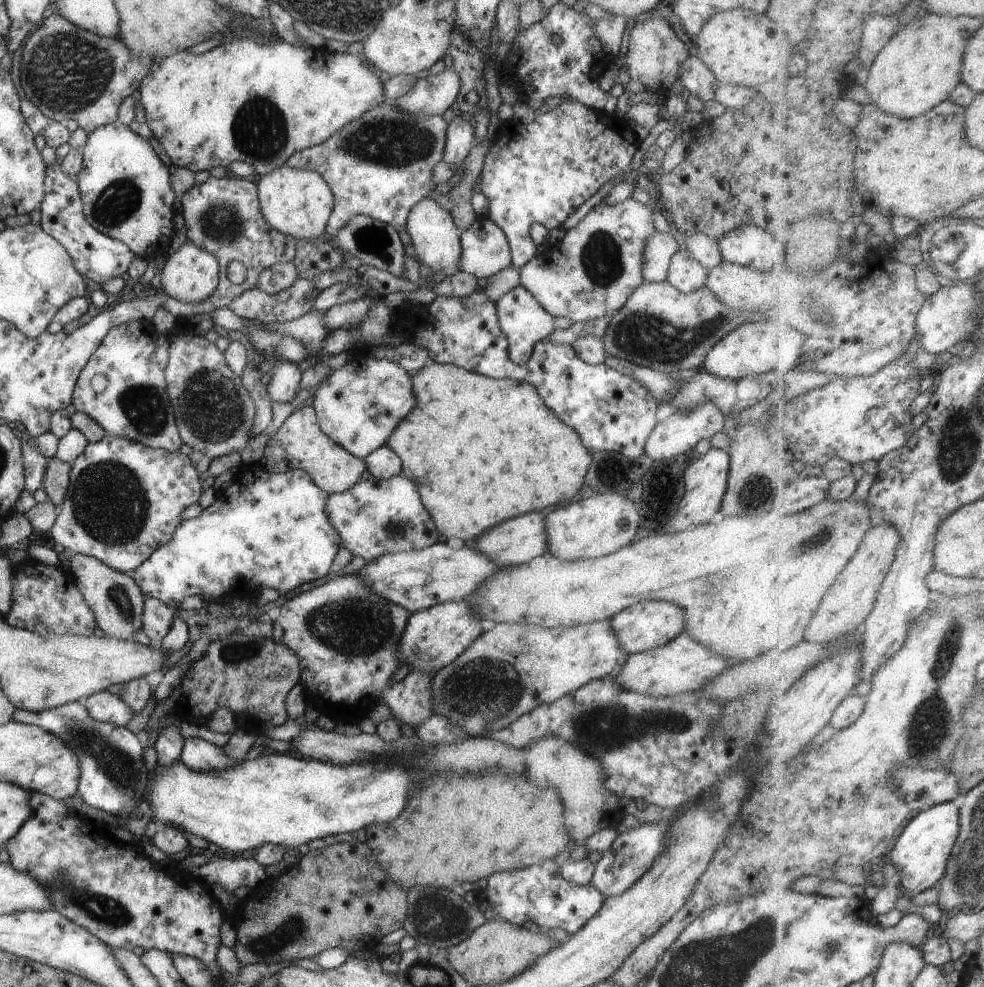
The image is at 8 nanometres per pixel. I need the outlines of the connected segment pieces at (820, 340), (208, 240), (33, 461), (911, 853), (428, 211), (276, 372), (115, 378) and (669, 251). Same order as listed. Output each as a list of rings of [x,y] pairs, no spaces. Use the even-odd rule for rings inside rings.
[[[883,243],[872,252],[867,251],[859,262],[851,262],[848,255],[837,257],[833,264],[813,277],[806,277],[804,272],[793,272],[788,266],[758,271],[721,260],[707,273],[704,286],[726,307],[767,313],[771,321],[788,321],[795,326],[807,337],[804,359],[807,364],[810,362],[811,371],[835,377],[872,377],[908,352],[912,340],[917,338],[916,322],[927,298],[917,286],[916,267],[895,260],[891,252],[891,248]]]
[[[229,174],[222,178],[208,177],[181,195],[180,214],[187,229],[187,240],[217,259],[218,283],[215,290],[198,303],[184,303],[163,294],[160,307],[177,319],[200,313],[207,314],[216,308],[227,307],[236,296],[249,292],[255,286],[262,270],[277,263],[287,262],[296,253],[296,238],[281,234],[266,223],[260,211],[257,187],[247,180]],[[231,260],[237,260],[246,268],[246,276],[241,284],[233,284],[225,277],[226,266]]]
[[[17,429],[20,440],[20,451],[22,456],[22,467],[24,472],[24,487],[31,494],[42,484],[48,459],[43,457],[33,442],[34,438],[27,433]]]
[[[949,801],[917,812],[908,827],[901,833],[896,847],[889,852],[886,859],[895,867],[901,877],[902,887],[914,894],[925,892],[937,886],[947,872],[953,847],[960,838],[959,802]]]
[[[423,197],[409,209],[405,231],[414,245],[418,262],[427,264],[432,274],[442,273],[446,277],[458,270],[460,230],[454,225],[447,206],[440,206],[434,198]]]
[[[267,359],[264,370],[271,371],[271,379],[266,391],[271,401],[291,402],[300,388],[300,373],[295,363],[281,359]]]
[[[145,319],[128,320],[110,328],[79,372],[72,390],[71,403],[77,411],[90,416],[107,435],[123,437],[154,449],[177,451],[182,440],[178,434],[170,400],[165,392],[166,382],[164,379],[169,341],[168,335],[162,335],[155,331],[151,322]],[[95,374],[105,377],[106,385],[101,392],[93,391],[89,383]]]
[[[655,231],[644,242],[642,254],[642,277],[647,282],[661,282],[666,279],[669,259],[681,246],[680,237],[675,233]]]

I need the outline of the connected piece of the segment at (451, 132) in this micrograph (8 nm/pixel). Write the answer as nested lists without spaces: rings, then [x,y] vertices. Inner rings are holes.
[[[455,115],[448,122],[442,160],[456,170],[461,167],[461,161],[463,162],[471,150],[474,141],[473,130],[469,122],[459,115]]]

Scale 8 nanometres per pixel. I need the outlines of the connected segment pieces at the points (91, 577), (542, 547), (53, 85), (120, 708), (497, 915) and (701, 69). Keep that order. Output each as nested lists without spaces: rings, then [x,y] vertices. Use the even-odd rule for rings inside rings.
[[[72,553],[68,557],[69,573],[72,575],[74,585],[93,613],[96,625],[107,637],[123,640],[135,639],[133,634],[141,626],[144,598],[131,575],[116,571],[101,560],[81,553]]]
[[[533,511],[511,518],[511,520],[503,520],[501,524],[485,529],[476,539],[465,541],[463,545],[483,553],[497,567],[504,568],[528,563],[532,558],[538,557],[546,550],[544,518],[541,518],[538,511]]]
[[[50,10],[41,21],[39,28],[25,40],[25,44],[22,44],[19,62],[20,85],[25,98],[30,100],[43,116],[51,121],[75,120],[87,136],[96,128],[116,120],[121,101],[133,90],[138,90],[140,80],[149,72],[152,59],[149,55],[131,54],[125,43],[117,36],[103,38],[84,31],[59,13]]]
[[[97,691],[83,699],[87,714],[97,722],[111,723],[123,727],[135,713],[122,701],[119,695],[108,691]]]
[[[553,859],[541,860],[539,864],[515,869],[501,874],[493,874],[487,880],[486,888],[478,890],[479,910],[486,921],[507,921],[521,926],[533,922],[542,930],[561,928],[567,935],[572,935],[593,916],[604,896],[591,884],[577,886],[567,882],[556,871]]]
[[[689,55],[679,66],[679,70],[678,80],[688,94],[697,96],[702,102],[713,98],[720,82],[705,66],[705,63],[701,62],[701,59]]]

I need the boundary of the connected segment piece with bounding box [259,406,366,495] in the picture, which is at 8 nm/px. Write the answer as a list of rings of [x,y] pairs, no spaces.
[[[303,406],[295,410],[285,418],[276,431],[272,432],[259,464],[270,473],[282,473],[293,469],[305,471],[315,486],[329,495],[351,488],[359,481],[361,472],[366,468],[363,459],[349,454],[321,432],[312,406]]]

